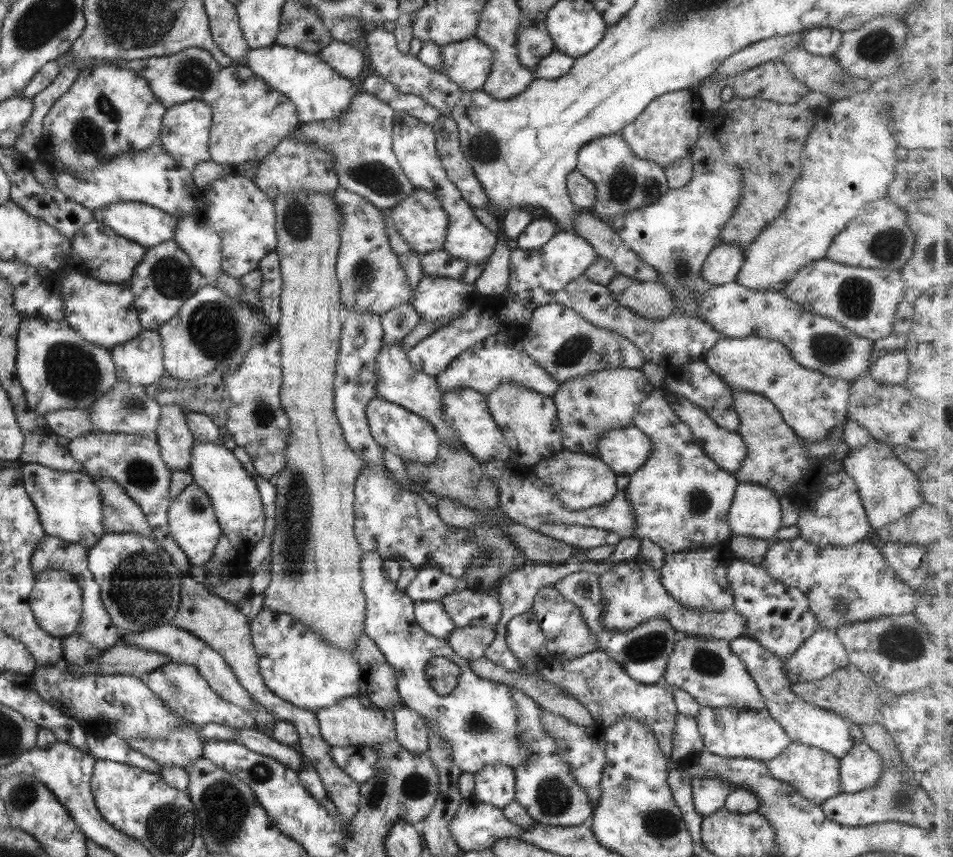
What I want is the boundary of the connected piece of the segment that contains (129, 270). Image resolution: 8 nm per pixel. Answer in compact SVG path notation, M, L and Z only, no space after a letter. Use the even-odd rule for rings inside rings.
M95 219L79 230L72 240L71 247L72 252L69 257L76 264L76 271L106 284L129 282L147 251L140 244L116 234L109 226Z

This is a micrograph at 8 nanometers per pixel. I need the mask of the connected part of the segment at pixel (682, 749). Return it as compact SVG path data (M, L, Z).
M678 713L673 732L671 758L680 762L684 757L695 756L705 749L698 730L697 720Z

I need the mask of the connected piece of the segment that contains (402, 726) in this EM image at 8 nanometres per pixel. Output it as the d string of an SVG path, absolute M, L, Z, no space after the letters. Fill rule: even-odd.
M400 703L393 712L398 742L408 752L426 752L429 747L429 730L425 720L416 711Z

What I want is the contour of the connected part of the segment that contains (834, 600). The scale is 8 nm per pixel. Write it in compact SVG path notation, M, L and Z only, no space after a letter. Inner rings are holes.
M800 537L778 540L771 543L759 565L774 580L805 594L808 610L815 614L820 629L837 631L843 624L910 614L921 594L892 572L881 549L866 541L846 547L820 547Z

